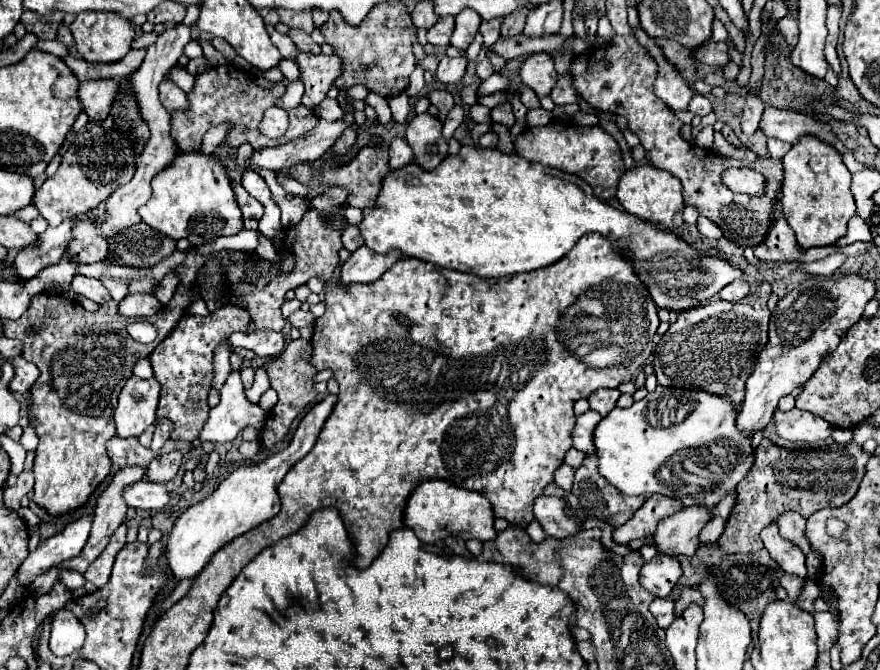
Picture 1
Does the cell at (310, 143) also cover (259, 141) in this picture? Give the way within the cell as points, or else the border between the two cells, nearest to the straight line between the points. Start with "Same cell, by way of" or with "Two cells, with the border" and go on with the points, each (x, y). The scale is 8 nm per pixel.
Two cells, with the border (255, 151), (280, 146), (299, 136), (304, 136), (315, 128), (320, 119)

